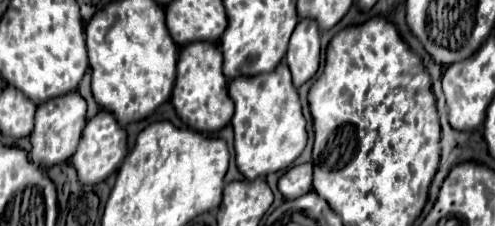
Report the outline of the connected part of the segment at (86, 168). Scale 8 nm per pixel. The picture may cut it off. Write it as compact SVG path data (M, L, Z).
M101 110L95 118L91 118L87 122L87 126L83 130L83 138L79 142L79 148L71 158L71 164L77 170L77 178L79 178L81 184L95 186L95 184L107 180L107 176L113 174L121 166L125 154L127 154L127 134L125 134L125 130L117 124L113 114L109 114L107 110Z

